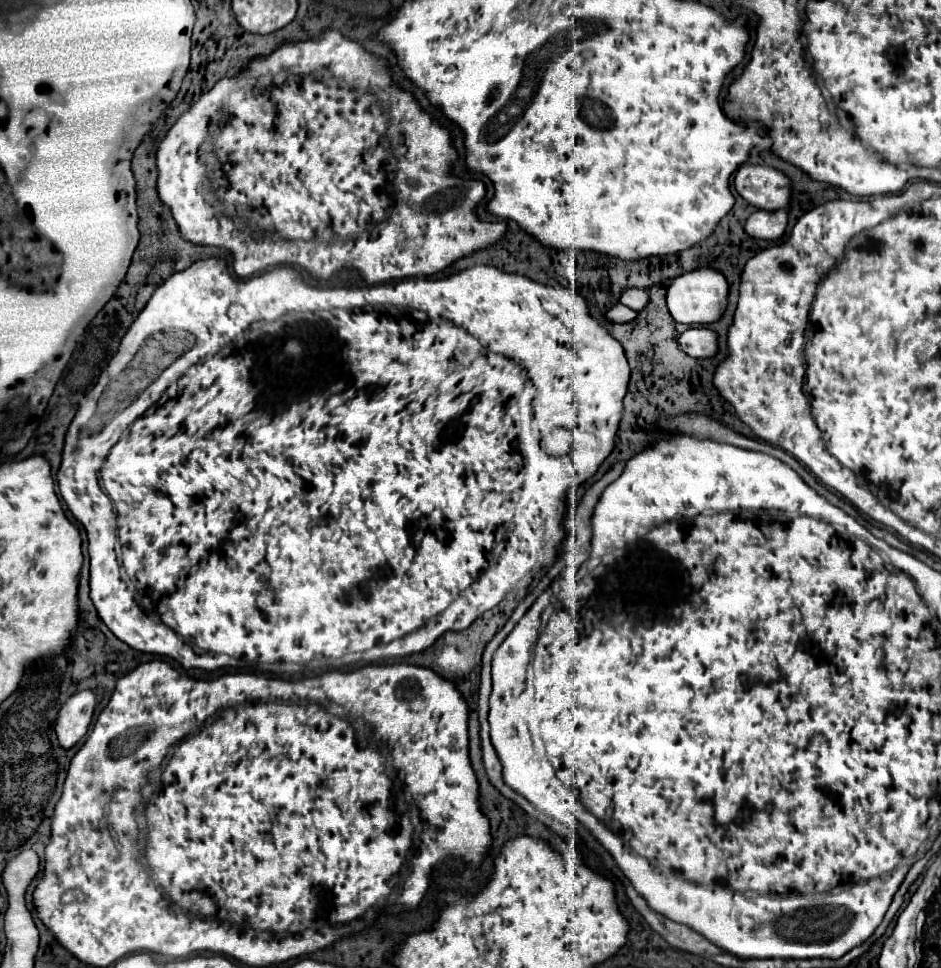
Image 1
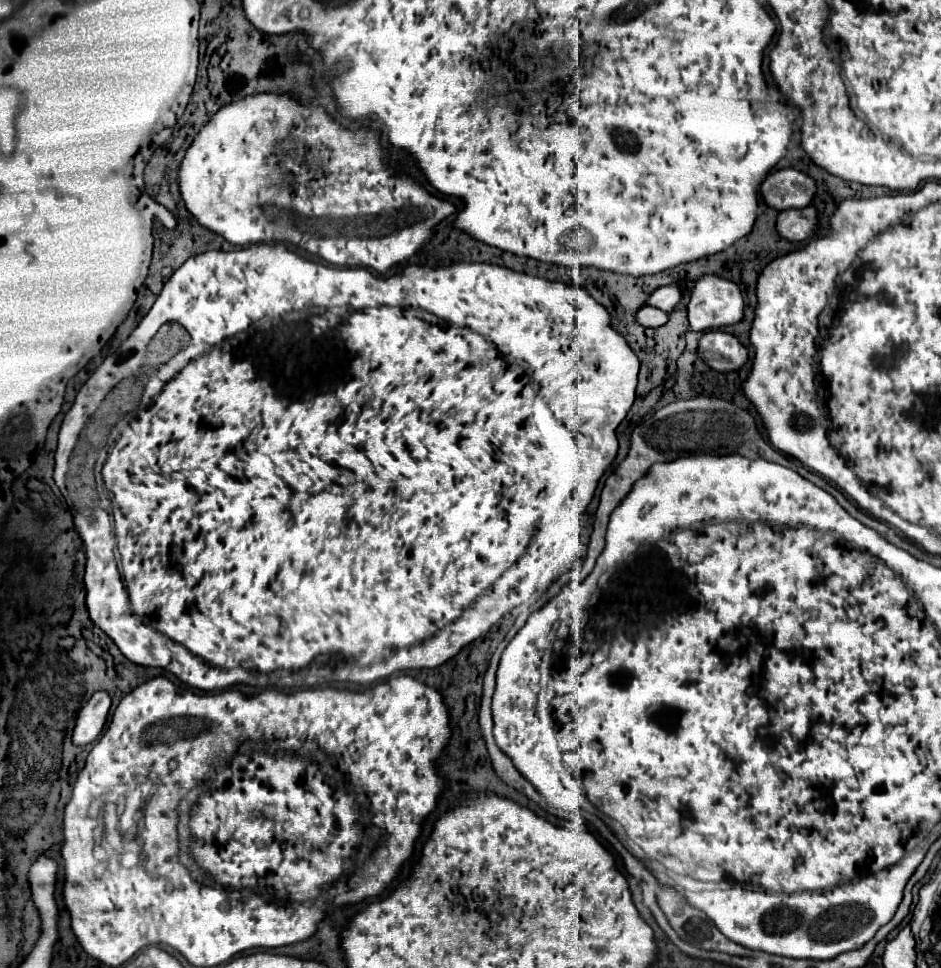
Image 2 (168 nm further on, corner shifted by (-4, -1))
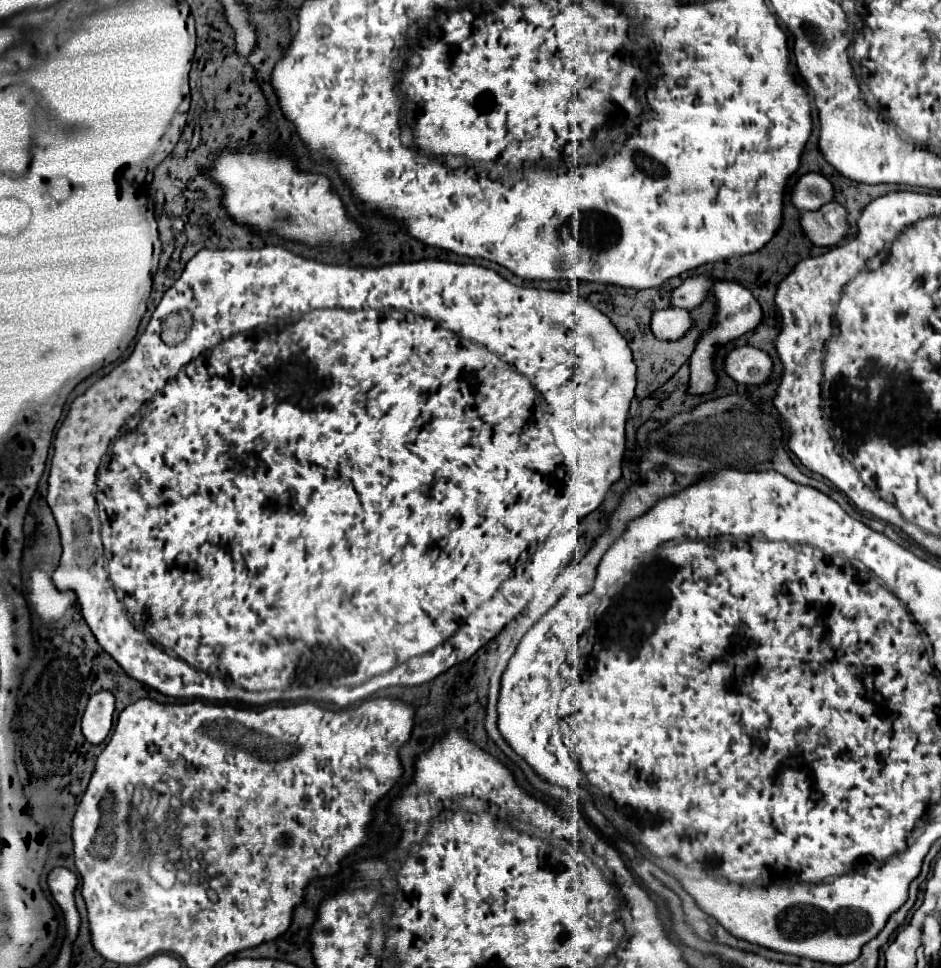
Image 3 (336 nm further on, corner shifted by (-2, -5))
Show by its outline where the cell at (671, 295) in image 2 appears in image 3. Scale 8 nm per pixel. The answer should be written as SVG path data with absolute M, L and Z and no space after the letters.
M690 275L680 287L676 287L670 295L670 303L672 307L678 307L678 309L694 309L698 307L704 297L706 297L706 291L710 291L712 287L712 279L706 277L706 275Z

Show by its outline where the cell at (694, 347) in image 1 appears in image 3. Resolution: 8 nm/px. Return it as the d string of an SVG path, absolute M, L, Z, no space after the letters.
M734 347L724 359L724 371L736 383L760 385L772 371L772 359L754 347Z

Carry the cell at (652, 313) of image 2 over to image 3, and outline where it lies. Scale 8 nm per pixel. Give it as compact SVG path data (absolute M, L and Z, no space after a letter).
M674 307L656 311L650 323L652 333L658 339L680 339L690 325L692 325L690 313L684 309L674 309Z

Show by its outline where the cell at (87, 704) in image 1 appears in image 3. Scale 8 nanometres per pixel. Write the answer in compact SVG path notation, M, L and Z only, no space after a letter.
M98 691L90 697L84 717L82 717L82 733L90 745L100 745L110 729L114 715L114 695L110 691Z

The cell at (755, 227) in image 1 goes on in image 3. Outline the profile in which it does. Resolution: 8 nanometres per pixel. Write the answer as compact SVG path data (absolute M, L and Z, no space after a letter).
M834 201L822 205L818 211L802 211L800 227L806 239L818 247L832 247L846 235L846 209Z

